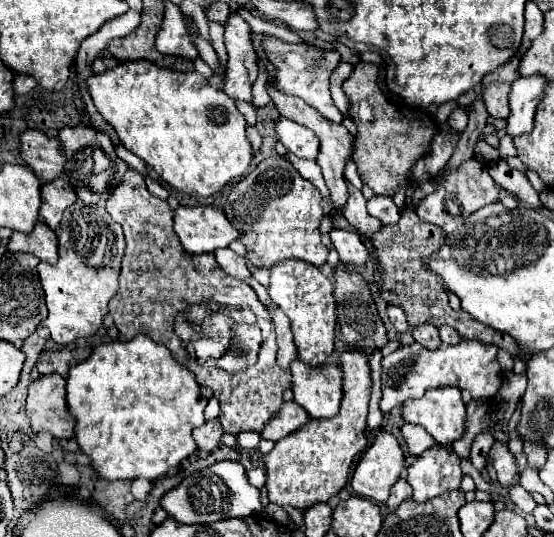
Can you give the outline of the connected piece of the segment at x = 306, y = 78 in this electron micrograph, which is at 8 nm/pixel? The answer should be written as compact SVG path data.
M274 36L264 38L264 50L266 50L268 60L276 68L274 70L274 86L278 90L282 90L286 94L292 94L292 96L300 96L306 104L316 108L324 118L328 118L332 122L342 122L344 120L344 116L334 106L334 102L330 98L330 90L328 90L328 78L340 62L340 54L336 50L322 52L322 50L312 48L308 44L288 44L288 42L278 40Z

